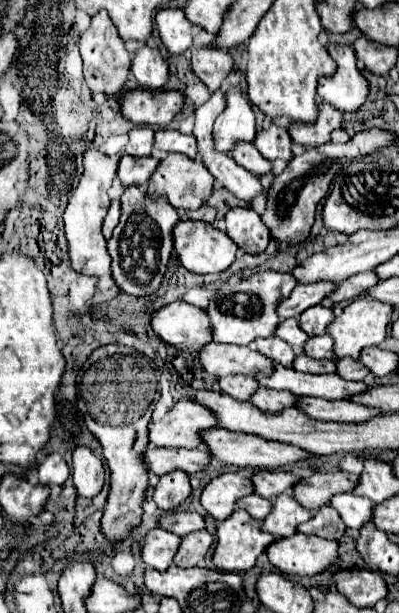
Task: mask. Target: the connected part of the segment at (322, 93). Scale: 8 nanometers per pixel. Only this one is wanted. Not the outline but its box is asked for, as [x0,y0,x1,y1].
[317,45,369,111]

